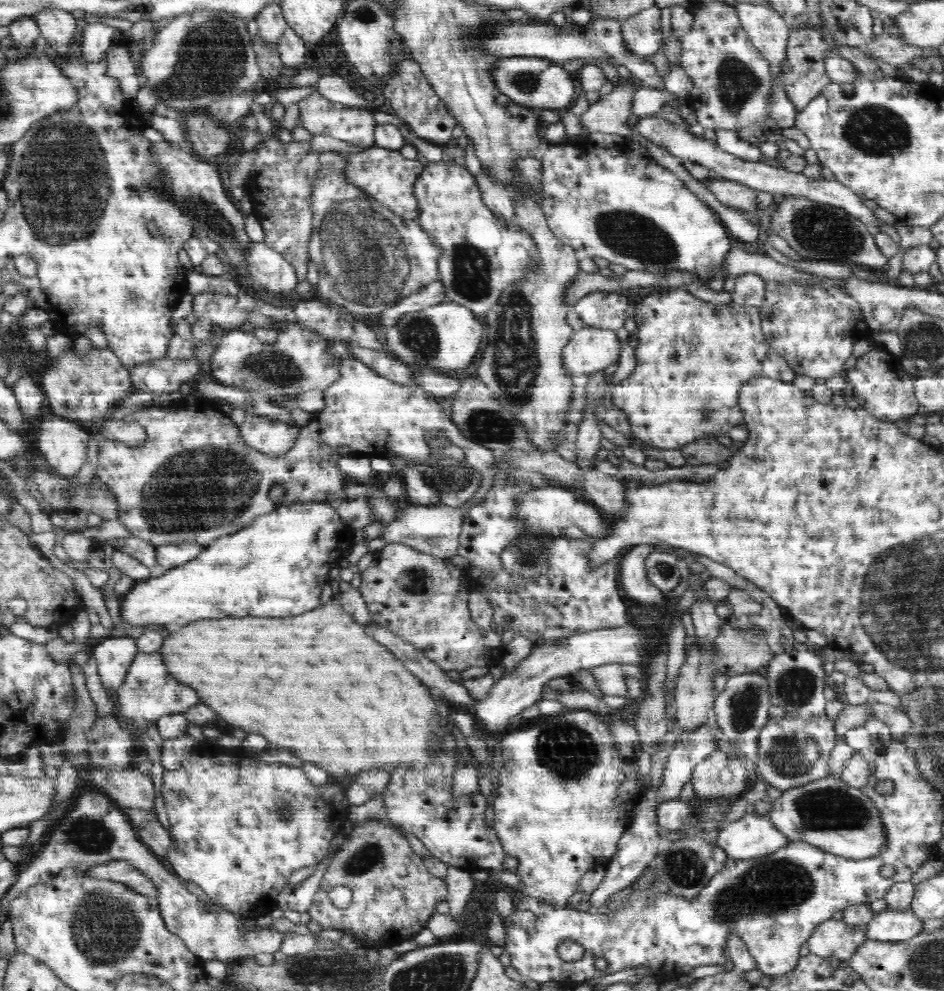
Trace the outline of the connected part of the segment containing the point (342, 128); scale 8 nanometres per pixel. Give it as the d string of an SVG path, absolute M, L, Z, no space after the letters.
M314 86L315 91L307 98L302 99L298 102L300 107L300 120L304 124L304 128L312 135L321 135L330 137L332 139L341 140L351 145L369 149L373 147L374 132L376 130L376 120L374 120L374 114L368 112L368 106L360 108L350 108L350 106L343 106L338 104L338 102L331 102L326 98L322 97L318 93L316 86Z

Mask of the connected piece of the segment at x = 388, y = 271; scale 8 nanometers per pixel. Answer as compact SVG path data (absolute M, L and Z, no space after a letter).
M322 152L317 182L313 187L312 234L310 234L309 256L317 266L318 292L324 302L342 306L358 317L372 319L380 316L390 304L400 302L416 290L426 288L432 280L439 280L437 262L440 253L417 220L402 220L377 200L362 193L362 190L348 183L344 177L342 154Z

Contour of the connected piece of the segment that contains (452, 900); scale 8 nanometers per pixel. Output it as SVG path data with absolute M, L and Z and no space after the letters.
M450 866L447 868L448 874L445 879L447 884L447 898L450 907L450 916L454 919L464 914L467 904L471 900L472 890L476 885L476 880L471 874L464 870Z

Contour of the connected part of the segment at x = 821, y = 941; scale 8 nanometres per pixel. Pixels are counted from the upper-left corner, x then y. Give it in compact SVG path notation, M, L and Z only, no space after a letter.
M843 919L826 920L808 938L809 952L822 958L847 961L866 940L864 928L850 928Z

